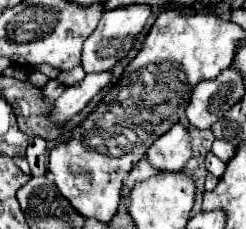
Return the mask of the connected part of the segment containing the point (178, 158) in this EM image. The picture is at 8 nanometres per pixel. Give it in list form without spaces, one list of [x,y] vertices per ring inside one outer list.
[[[176,123],[172,131],[164,133],[150,145],[146,157],[162,173],[182,171],[186,161],[192,157],[192,139],[188,129],[182,123]]]

